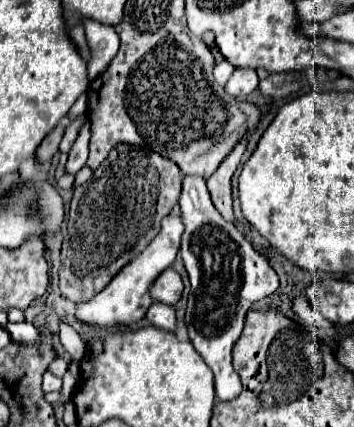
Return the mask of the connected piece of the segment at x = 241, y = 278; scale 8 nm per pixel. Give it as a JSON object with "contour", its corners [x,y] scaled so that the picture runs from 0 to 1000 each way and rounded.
{"contour":[[[517,415],[506,485],[511,518],[523,527],[511,550],[511,597],[540,658],[523,733],[534,799],[607,878],[613,934],[664,934],[681,920],[681,892],[653,855],[653,817],[681,785],[703,719],[720,705],[771,691],[788,672],[788,649],[760,611],[749,611],[749,602],[737,602],[686,555],[686,546],[613,499],[573,415]]]}

